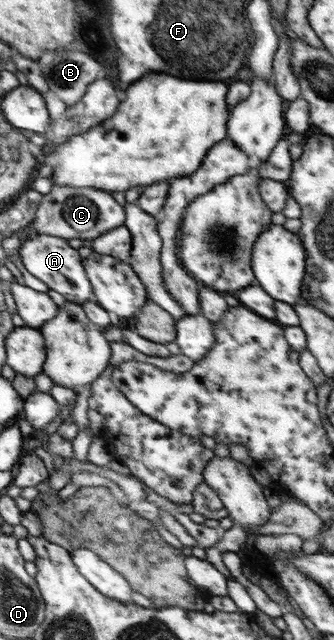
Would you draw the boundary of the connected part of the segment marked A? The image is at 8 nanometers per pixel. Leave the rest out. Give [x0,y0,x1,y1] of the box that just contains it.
[20,234,97,306]

